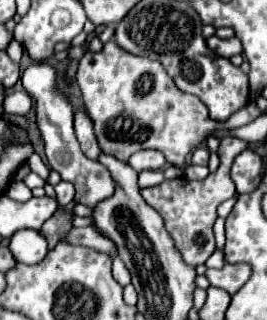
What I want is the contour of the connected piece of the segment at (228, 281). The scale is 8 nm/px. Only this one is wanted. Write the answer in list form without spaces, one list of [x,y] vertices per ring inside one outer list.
[[[225,264],[221,270],[207,270],[205,272],[211,286],[223,288],[229,294],[235,294],[251,276],[249,264]]]

